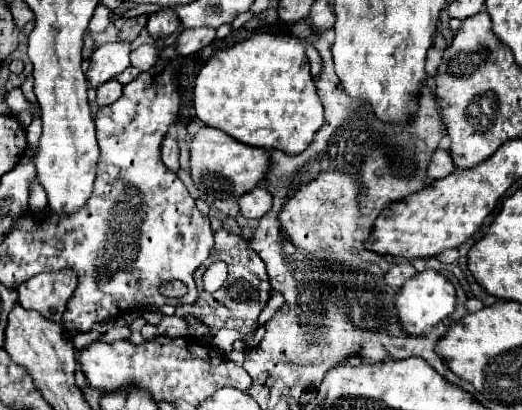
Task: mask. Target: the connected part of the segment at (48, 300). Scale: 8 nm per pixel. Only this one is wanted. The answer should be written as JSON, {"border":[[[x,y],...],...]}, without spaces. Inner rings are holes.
{"border":[[[61,269],[55,273],[39,273],[19,285],[19,303],[35,309],[49,321],[61,321],[67,299],[77,287],[75,271]]]}

